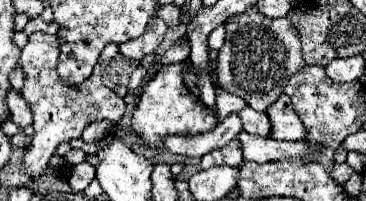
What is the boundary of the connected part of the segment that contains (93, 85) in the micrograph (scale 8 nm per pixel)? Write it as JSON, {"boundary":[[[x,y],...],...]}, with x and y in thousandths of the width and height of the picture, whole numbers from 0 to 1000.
{"boundary":[[[87,164],[77,184],[77,224],[60,244],[55,284],[55,333],[66,353],[66,433],[55,473],[87,542],[87,632],[93,632],[93,682],[82,731],[60,761],[60,861],[82,891],[109,881],[131,851],[131,811],[142,771],[153,761],[153,731],[169,701],[197,701],[219,692],[224,652],[235,622],[295,592],[295,602],[328,602],[339,572],[344,512],[328,473],[311,473],[284,413],[279,413],[279,353],[273,323],[257,333],[257,363],[213,423],[202,453],[197,433],[175,423],[153,363],[158,323],[158,184],[131,174],[131,164]]]}

